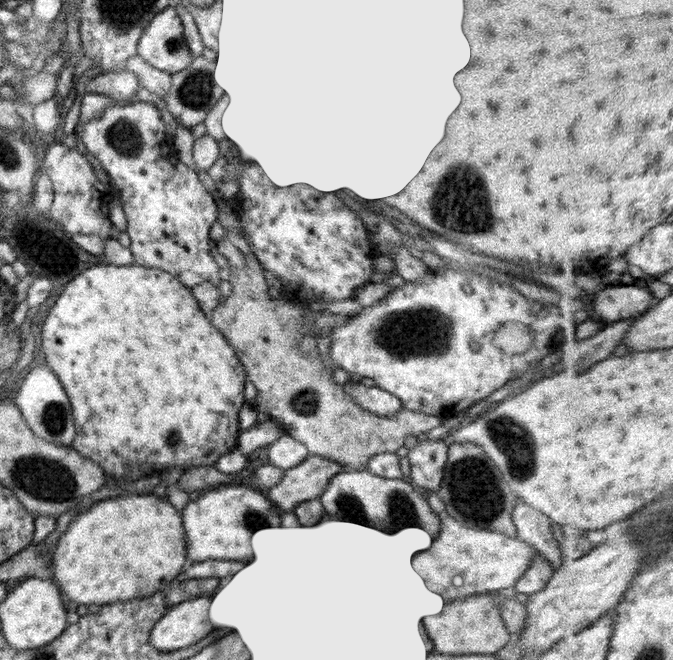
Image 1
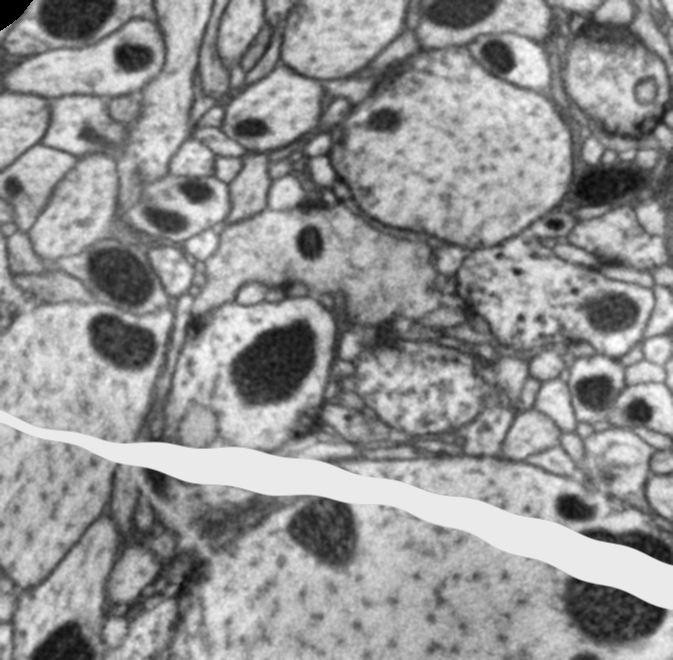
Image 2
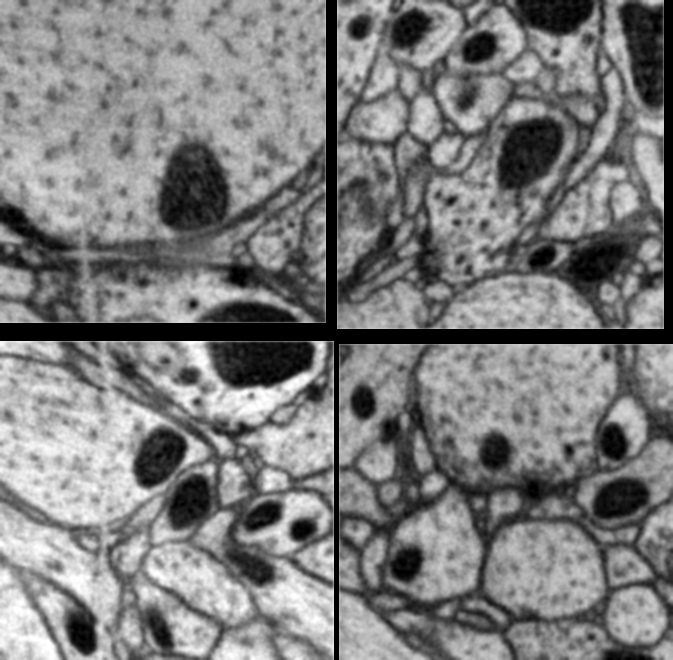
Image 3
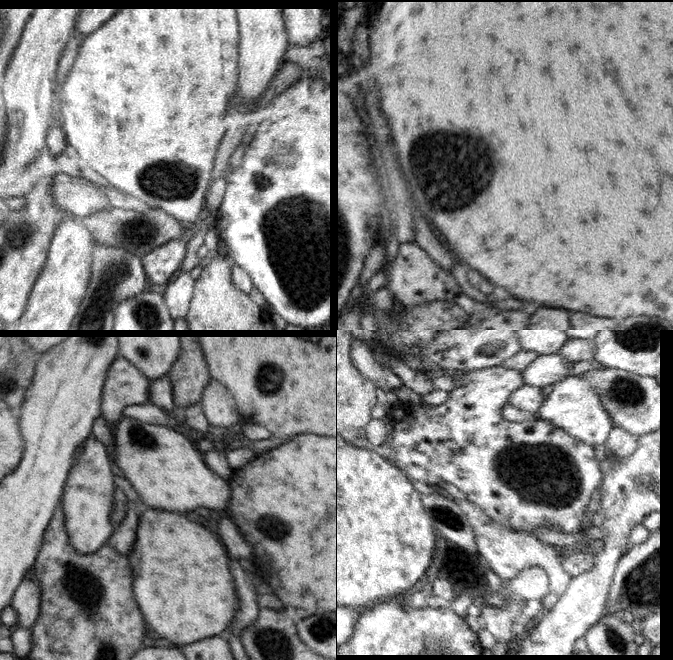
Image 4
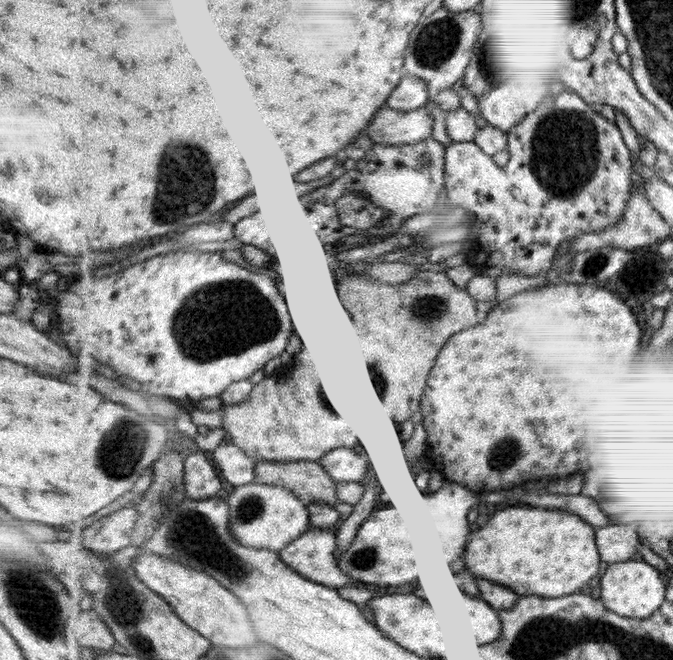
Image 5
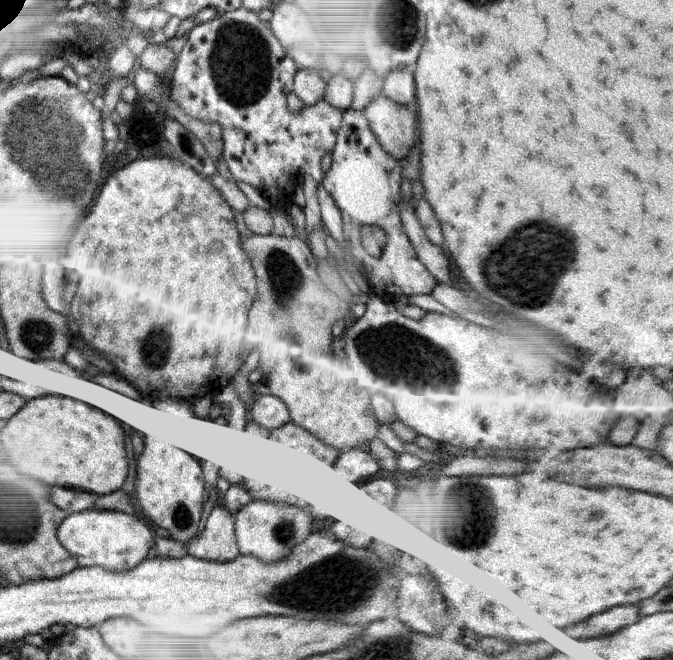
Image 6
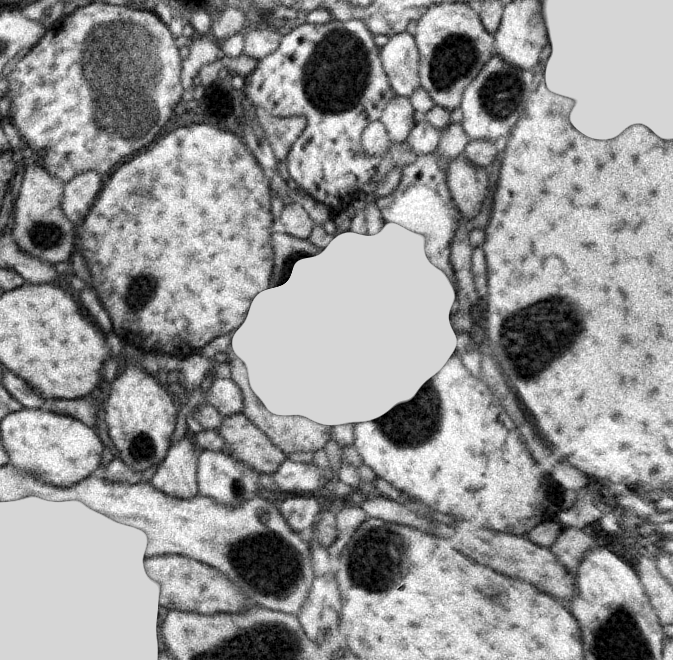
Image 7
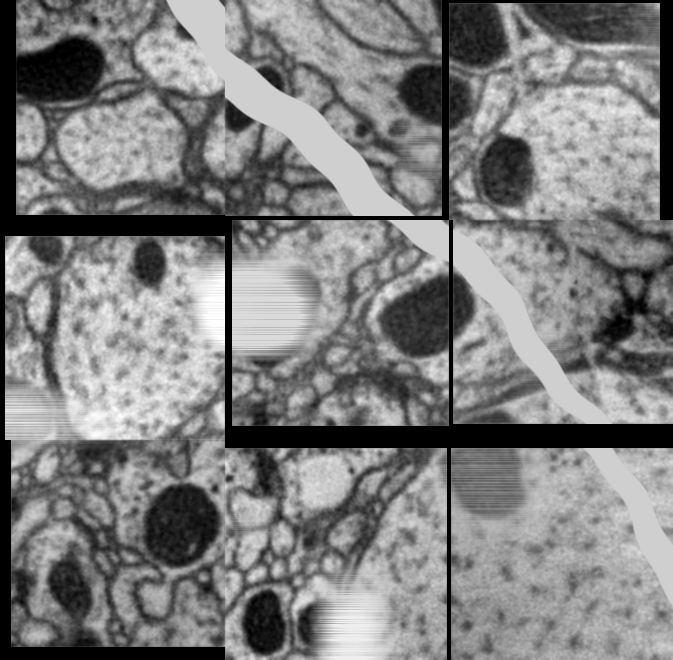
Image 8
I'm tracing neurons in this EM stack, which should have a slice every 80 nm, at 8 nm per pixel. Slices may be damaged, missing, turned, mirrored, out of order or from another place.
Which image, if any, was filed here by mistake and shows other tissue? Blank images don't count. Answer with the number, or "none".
none

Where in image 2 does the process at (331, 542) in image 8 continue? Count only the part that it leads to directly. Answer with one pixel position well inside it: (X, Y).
(529, 433)

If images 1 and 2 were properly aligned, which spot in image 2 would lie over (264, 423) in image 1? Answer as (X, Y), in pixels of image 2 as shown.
(325, 194)

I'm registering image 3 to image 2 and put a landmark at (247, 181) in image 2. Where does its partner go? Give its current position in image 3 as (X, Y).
(364, 505)

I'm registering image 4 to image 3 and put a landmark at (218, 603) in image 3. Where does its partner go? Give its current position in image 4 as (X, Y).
(46, 311)

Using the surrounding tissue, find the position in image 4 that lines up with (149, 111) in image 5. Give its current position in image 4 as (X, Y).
(514, 94)

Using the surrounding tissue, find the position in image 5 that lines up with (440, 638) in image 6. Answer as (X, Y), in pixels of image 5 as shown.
(81, 544)

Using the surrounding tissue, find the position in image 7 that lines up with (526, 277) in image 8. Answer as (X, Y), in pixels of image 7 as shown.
(456, 467)

